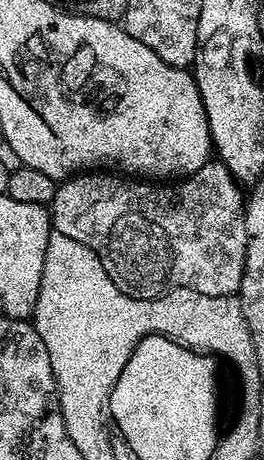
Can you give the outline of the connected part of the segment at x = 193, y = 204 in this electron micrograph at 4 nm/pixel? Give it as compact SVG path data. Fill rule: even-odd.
M209 160L198 172L189 178L173 181L171 184L157 184L152 180L137 180L132 176L121 176L116 172L85 172L70 178L65 178L56 187L56 195L50 204L50 217L53 231L62 236L70 236L70 240L78 240L78 244L86 244L86 248L93 250L102 260L102 268L114 280L114 284L132 298L156 298L165 294L167 290L177 286L190 288L194 292L202 292L202 296L236 296L240 293L242 276L244 275L244 261L246 260L246 224L244 211L246 209L245 195L240 195L241 183L225 168L219 160Z

